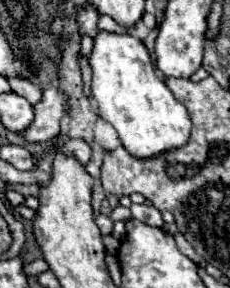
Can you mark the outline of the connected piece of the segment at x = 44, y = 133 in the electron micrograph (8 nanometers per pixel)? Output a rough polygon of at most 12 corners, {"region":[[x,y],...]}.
{"region":[[45,89],[33,105],[33,123],[19,133],[27,143],[59,135],[65,97]]}

